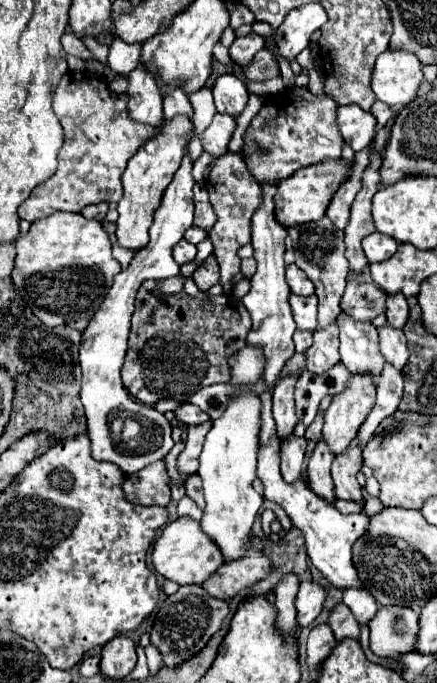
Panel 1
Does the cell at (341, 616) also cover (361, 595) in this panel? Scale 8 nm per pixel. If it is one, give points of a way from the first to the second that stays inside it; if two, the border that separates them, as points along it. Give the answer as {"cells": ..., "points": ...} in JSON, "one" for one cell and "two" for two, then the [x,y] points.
{"cells":"two","points":[[343,602],[344,604],[347,604],[350,607],[350,610],[352,611],[354,618],[358,621],[358,624],[361,624],[361,627]]}

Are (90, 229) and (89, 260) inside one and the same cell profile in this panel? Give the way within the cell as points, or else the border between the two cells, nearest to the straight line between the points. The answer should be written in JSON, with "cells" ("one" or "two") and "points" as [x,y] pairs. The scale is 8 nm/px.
{"cells":"one","points":[[90,240]]}

